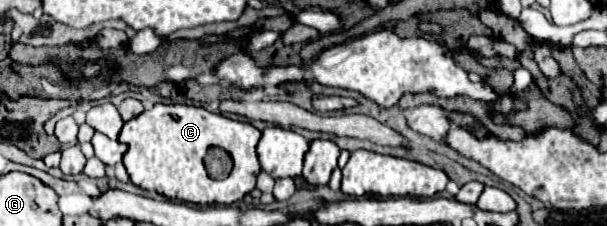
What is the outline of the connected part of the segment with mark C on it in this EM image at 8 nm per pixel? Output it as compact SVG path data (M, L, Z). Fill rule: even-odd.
M155 104L151 110L129 120L119 134L119 140L129 146L123 164L135 186L197 206L229 206L243 200L243 196L255 188L257 174L261 172L255 152L259 138L261 132L249 122L231 120L207 112L205 108L185 104ZM213 146L227 150L235 162L225 180L211 180L207 176L203 158Z

